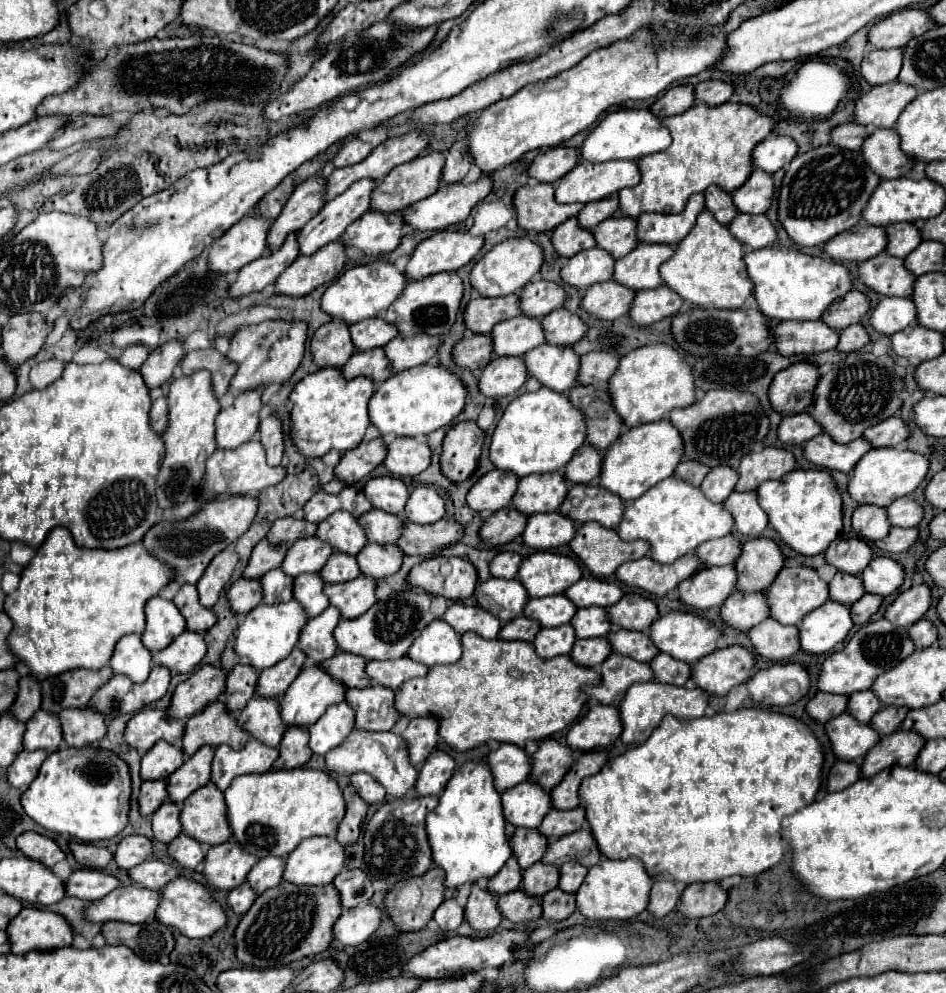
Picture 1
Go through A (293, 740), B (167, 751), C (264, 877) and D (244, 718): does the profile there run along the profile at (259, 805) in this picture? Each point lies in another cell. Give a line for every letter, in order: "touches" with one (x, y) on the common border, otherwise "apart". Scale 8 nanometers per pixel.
A: touches (288, 769)
B: apart
C: touches (271, 855)
D: apart

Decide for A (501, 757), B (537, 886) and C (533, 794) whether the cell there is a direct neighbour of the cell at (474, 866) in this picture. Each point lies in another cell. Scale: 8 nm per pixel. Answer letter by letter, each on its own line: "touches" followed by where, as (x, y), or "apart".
A: touches (492, 777)
B: apart
C: touches (502, 808)

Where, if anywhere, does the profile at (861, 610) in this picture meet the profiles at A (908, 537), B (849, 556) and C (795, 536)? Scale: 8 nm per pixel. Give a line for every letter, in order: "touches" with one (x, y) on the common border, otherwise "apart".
A: apart
B: apart
C: apart

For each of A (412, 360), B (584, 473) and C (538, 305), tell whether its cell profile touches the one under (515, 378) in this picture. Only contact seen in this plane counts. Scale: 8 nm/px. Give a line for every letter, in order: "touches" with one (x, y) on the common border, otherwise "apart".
A: apart
B: apart
C: apart

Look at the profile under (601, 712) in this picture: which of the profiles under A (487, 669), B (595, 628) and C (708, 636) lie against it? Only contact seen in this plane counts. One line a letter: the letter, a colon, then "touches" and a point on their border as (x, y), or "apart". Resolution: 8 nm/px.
A: touches (578, 718)
B: apart
C: apart

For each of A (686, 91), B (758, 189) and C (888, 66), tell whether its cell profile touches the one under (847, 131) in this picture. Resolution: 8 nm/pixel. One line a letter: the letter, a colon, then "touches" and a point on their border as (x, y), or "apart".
A: apart
B: apart
C: apart

